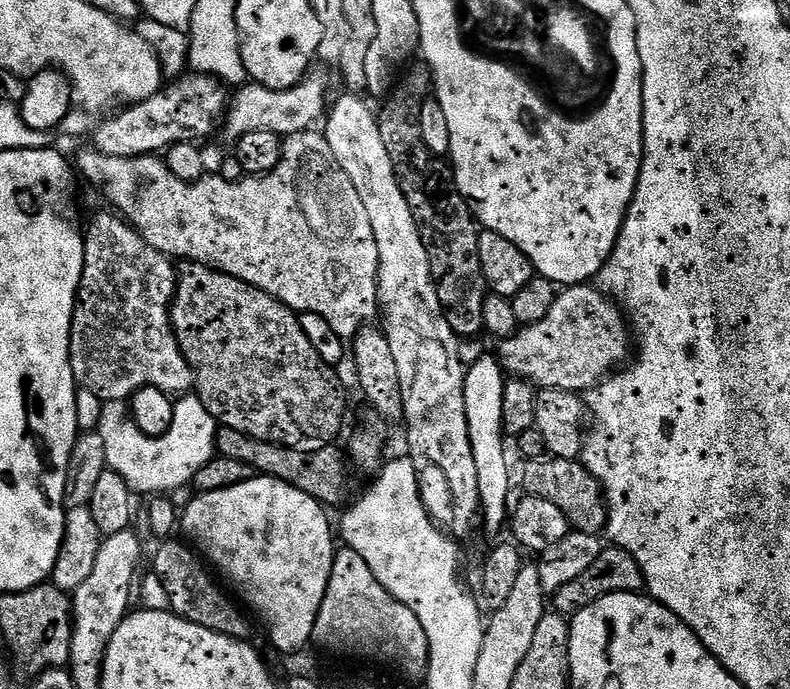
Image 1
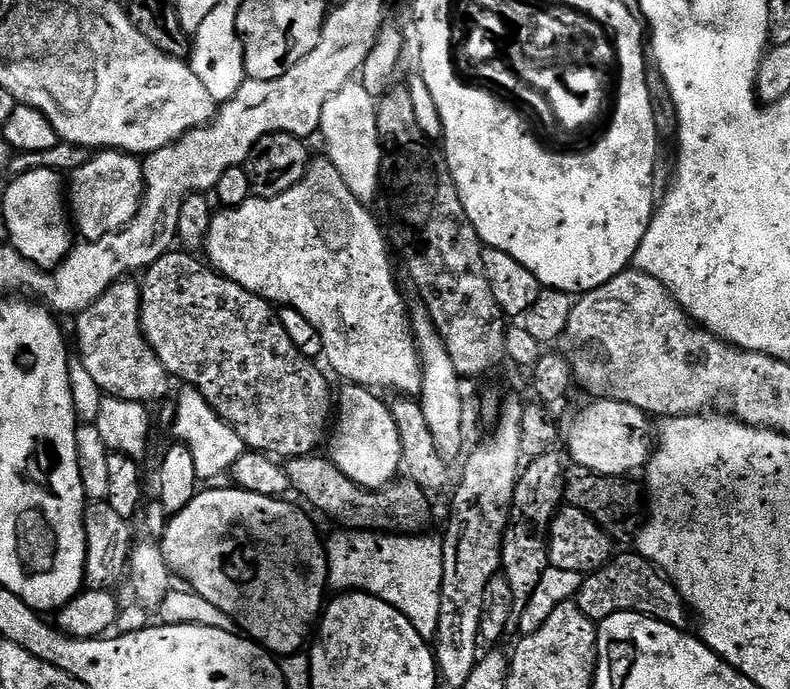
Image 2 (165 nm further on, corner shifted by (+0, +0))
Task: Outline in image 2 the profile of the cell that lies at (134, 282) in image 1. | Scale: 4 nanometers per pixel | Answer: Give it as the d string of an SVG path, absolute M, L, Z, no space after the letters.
M125 278L110 286L102 298L75 317L74 348L80 351L78 363L86 366L90 378L98 382L105 396L144 404L148 400L160 400L167 394L170 377L140 329L140 284L134 281Z

